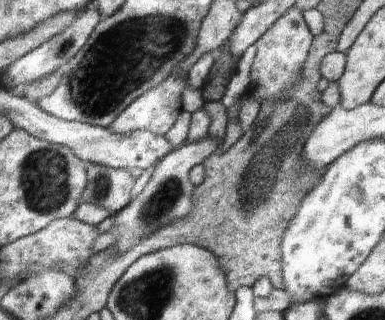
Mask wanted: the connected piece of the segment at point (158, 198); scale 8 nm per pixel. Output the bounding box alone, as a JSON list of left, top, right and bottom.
[113,135,218,252]

